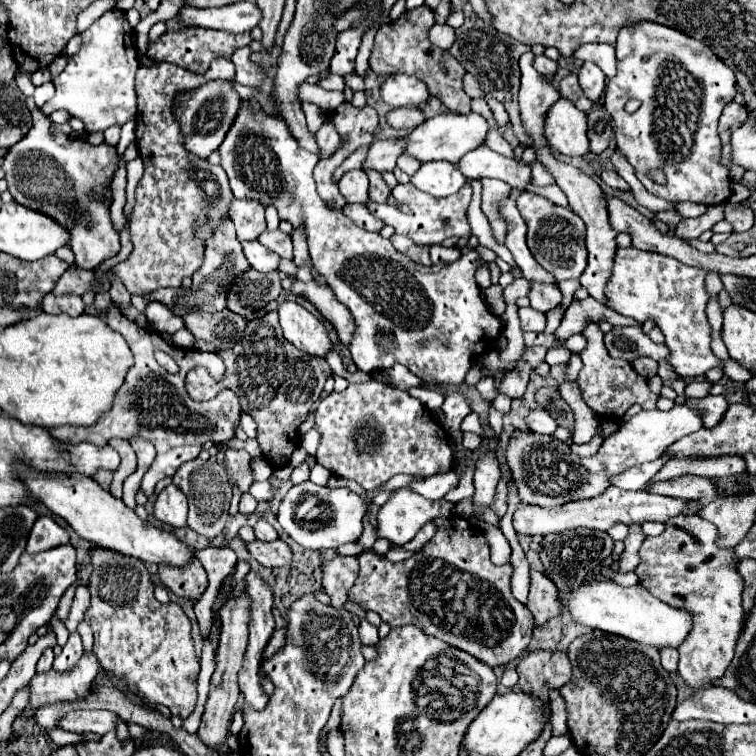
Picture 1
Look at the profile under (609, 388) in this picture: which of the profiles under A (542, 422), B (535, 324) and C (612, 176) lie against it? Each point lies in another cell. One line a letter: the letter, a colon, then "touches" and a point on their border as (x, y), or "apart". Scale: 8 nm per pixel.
A: apart
B: apart
C: apart

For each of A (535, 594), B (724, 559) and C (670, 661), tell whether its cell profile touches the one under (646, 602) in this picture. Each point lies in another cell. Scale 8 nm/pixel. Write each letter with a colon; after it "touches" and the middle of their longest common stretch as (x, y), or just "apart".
A: touches (556, 599)
B: touches (670, 606)
C: touches (668, 645)

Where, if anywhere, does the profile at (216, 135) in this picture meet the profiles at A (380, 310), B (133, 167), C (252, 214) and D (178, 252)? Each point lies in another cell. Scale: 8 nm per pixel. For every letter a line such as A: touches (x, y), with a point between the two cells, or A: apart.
A: touches (230, 125)
B: apart
C: apart
D: touches (179, 124)

